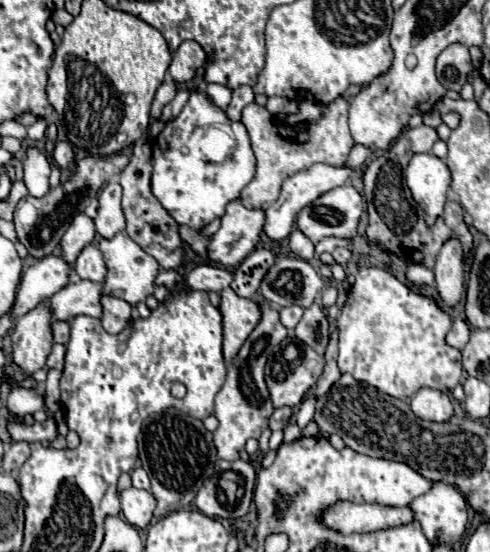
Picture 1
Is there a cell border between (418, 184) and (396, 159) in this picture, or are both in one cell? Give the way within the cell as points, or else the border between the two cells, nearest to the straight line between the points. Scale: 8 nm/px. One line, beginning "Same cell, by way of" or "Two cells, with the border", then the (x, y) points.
Two cells, with the border (419, 207), (412, 201), (407, 186), (405, 186), (404, 173), (411, 158), (417, 152), (430, 152)

